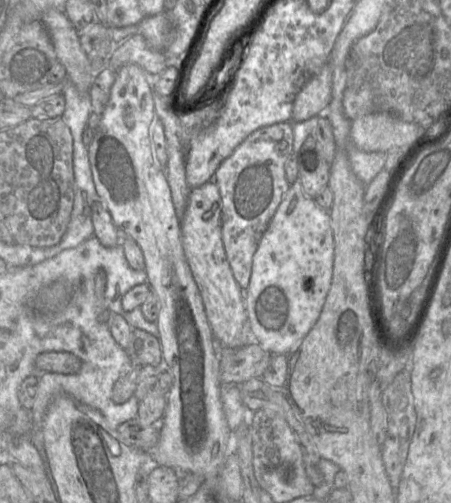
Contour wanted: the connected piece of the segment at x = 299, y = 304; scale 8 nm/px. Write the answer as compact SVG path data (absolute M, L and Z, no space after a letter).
M297 179L290 185L289 190L285 194L283 200L278 206L274 216L272 217L267 229L265 230L259 242L258 248L253 256L252 272L250 282L245 293L245 304L252 332L252 338L255 342L259 343L262 348L269 351L271 354L289 354L292 349L300 343L308 332L314 327L318 321L322 308L332 283L334 263L334 236L332 233L331 219L329 211L320 208L314 198L308 197L302 189L302 185Z

